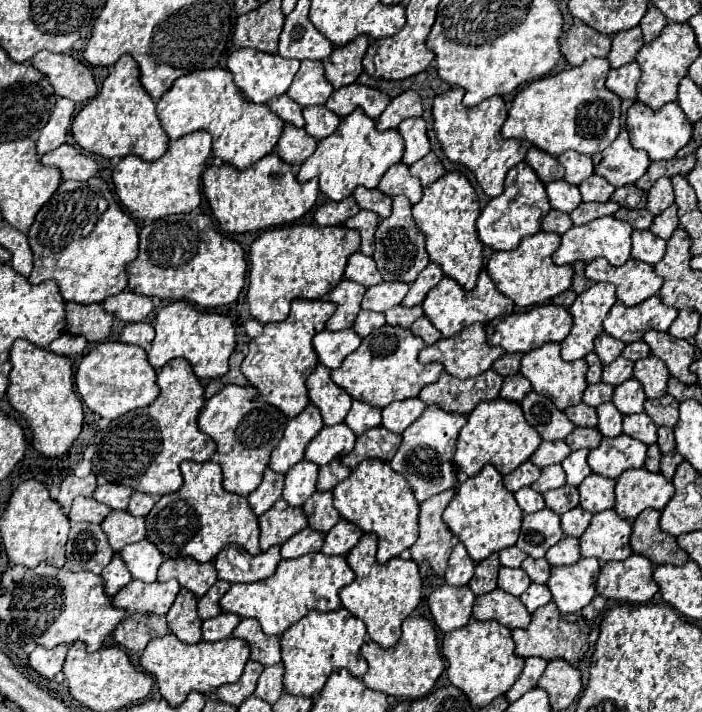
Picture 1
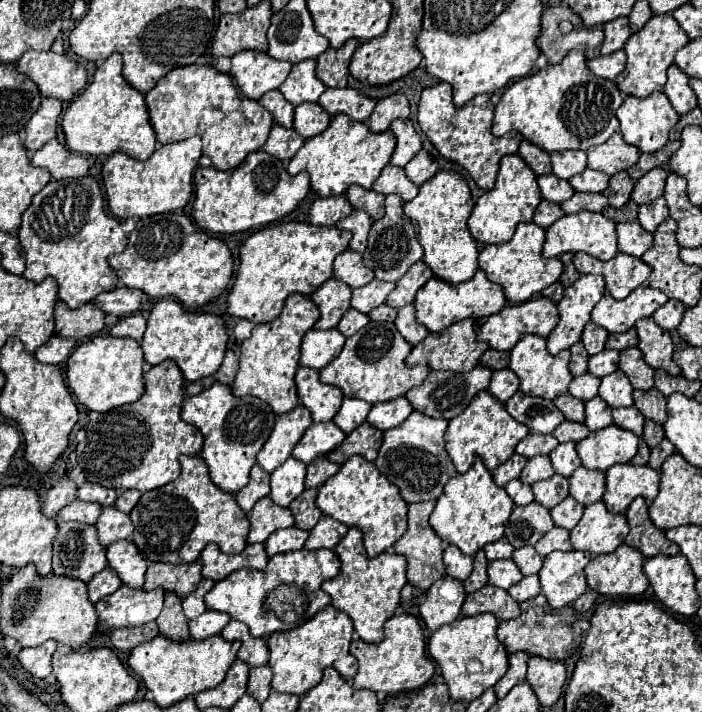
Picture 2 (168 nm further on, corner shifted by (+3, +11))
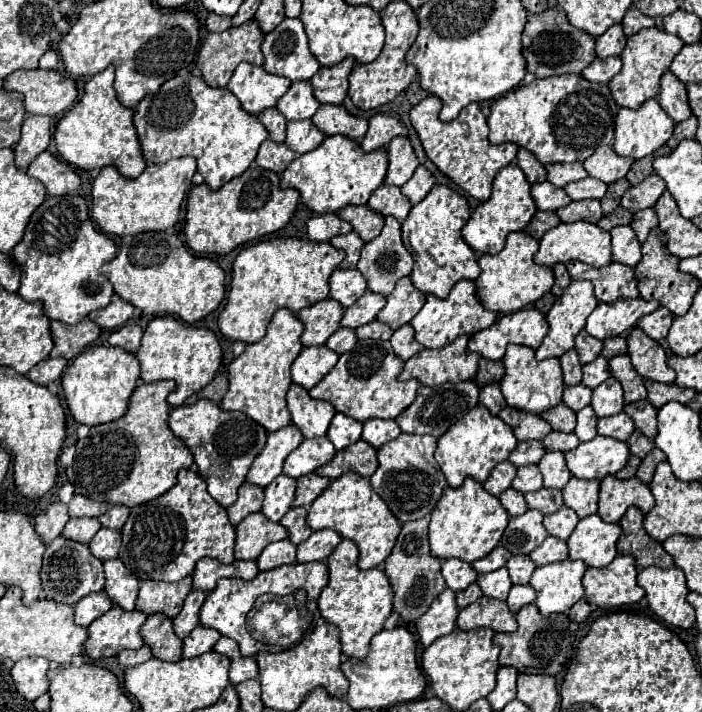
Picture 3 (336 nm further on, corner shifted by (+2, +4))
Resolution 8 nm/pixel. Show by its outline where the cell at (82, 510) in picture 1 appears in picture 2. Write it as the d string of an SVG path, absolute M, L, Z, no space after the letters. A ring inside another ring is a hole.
M73 500L71 504L67 504L65 508L61 508L59 516L63 520L77 520L77 522L85 522L85 524L95 524L99 514L101 514L101 504L93 504L93 502L83 502L83 500Z

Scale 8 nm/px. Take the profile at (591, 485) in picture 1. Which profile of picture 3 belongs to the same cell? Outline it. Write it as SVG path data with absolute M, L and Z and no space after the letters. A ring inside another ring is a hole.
M572 477L568 485L562 489L564 505L574 509L580 519L588 517L598 509L598 489L600 489L600 481L594 479L586 481L586 479Z

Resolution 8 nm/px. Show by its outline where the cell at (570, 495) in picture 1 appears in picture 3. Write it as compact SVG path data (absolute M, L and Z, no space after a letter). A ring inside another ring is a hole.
M542 487L538 491L526 493L524 497L526 497L526 503L528 503L530 509L538 509L544 515L554 513L554 511L558 511L564 505L562 503L562 491L558 491L558 489L546 489L546 487Z

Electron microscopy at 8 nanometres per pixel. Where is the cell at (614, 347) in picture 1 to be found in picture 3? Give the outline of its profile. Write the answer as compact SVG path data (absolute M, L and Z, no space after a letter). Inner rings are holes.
M582 329L582 331L576 335L574 349L576 349L578 357L580 357L580 363L586 365L586 363L594 361L594 359L600 355L600 351L602 351L602 341L586 335L586 331Z

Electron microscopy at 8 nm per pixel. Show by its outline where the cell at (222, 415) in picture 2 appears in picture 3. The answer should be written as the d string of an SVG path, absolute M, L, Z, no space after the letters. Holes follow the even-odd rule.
M208 399L172 409L168 417L168 427L178 439L186 443L186 447L194 455L198 473L208 483L208 493L222 507L230 507L236 501L238 487L244 483L246 471L266 443L266 429L254 423L242 411L222 411L216 403Z

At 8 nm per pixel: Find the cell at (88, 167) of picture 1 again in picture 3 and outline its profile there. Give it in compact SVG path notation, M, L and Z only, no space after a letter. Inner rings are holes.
M40 153L26 171L30 177L38 179L48 195L70 195L78 189L80 177L74 173L70 165L56 159L52 153Z

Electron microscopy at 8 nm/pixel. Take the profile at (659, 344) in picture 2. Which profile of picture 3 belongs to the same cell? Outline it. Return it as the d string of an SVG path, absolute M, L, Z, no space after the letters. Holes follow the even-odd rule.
M634 327L626 341L628 357L632 359L632 365L640 377L660 383L674 383L676 373L668 369L666 351L654 339L650 339L642 329Z

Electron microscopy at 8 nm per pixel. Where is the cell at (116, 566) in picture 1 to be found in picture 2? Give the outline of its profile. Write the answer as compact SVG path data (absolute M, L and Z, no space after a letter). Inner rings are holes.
M103 568L101 574L93 576L89 582L87 582L87 590L89 590L89 600L91 602L99 602L103 596L107 594L113 594L121 582L121 578L113 572L113 568Z

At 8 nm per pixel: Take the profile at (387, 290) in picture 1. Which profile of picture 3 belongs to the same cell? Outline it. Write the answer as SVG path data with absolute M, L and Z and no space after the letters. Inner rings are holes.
M366 291L352 307L348 307L344 311L340 327L356 329L360 325L366 325L366 323L374 321L378 311L384 307L384 303L386 303L386 297L382 297L378 293L372 293L372 291Z

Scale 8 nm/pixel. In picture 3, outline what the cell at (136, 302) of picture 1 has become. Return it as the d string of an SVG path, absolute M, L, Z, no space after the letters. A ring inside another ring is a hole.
M116 299L108 307L102 307L102 309L92 311L88 317L94 323L98 323L98 327L114 331L114 329L122 327L132 317L132 313L134 313L134 307L130 303L126 303L124 299Z

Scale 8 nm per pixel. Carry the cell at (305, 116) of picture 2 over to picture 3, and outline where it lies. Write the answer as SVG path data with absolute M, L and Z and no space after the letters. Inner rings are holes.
M310 119L288 123L288 135L286 135L284 143L294 153L298 153L298 155L308 153L308 151L316 149L322 141L324 141L324 133L318 127L314 127L314 123Z

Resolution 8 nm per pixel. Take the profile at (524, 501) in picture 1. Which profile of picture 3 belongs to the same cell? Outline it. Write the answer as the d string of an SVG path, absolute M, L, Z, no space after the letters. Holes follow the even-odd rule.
M512 487L506 489L502 495L500 495L500 503L506 507L506 511L510 515L522 515L528 511L528 505L526 505L526 499L522 493L514 491Z

